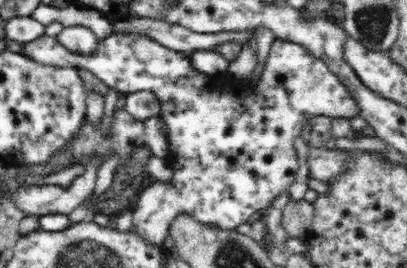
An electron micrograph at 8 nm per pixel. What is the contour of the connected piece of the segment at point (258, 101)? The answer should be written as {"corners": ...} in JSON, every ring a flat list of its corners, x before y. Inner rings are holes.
{"corners":[[137,33,132,34,112,34,110,37,105,37,102,41,98,43,98,49,90,55,80,55,78,53,72,53,68,51,57,39,56,37,51,37,44,34,37,40,30,41,23,44,24,49,22,53,28,58,34,61,44,64,52,65,56,67,73,67,88,69,92,74,98,79,102,80,104,84,108,87,112,87,114,90,128,95,130,93,136,93,136,91,151,91,158,98,160,102,160,117,162,117,162,122,164,122,167,129,167,141,169,143,170,154,176,155,174,161,172,161,171,167,173,171,172,180,169,183,154,183,146,184,141,189,138,200,136,202,136,210,134,210,134,219,132,228,136,228,136,232,140,236,146,238,150,244,158,244,162,242,167,236,166,231,169,229,169,224,167,221,168,215,166,213,176,213,176,214,189,214,198,220,199,223,206,224,208,226,215,226,222,230,235,230,239,225,250,223,261,211,264,211,272,203,272,199,282,194,286,193,287,189,294,183,294,176,299,168,299,161,297,160,299,153,295,148,295,140,301,138,300,133,304,129,304,125,316,116,327,116,329,118,343,118,352,119,354,117,361,116,361,110,355,99,348,92,348,89,341,80,338,79,336,75,333,75,330,68,321,60,318,56,315,56,309,49,306,49,303,45,298,43,292,43,288,40,281,40,276,38,270,47,270,52,266,62,264,63,263,71,260,73,258,80,248,79,248,80,236,80,229,77,227,71,222,72,218,75,205,75,202,72,198,72,192,62,190,62,189,54,184,54,182,52,177,52,176,50,164,47,161,43,146,37,145,35,138,35]]}

